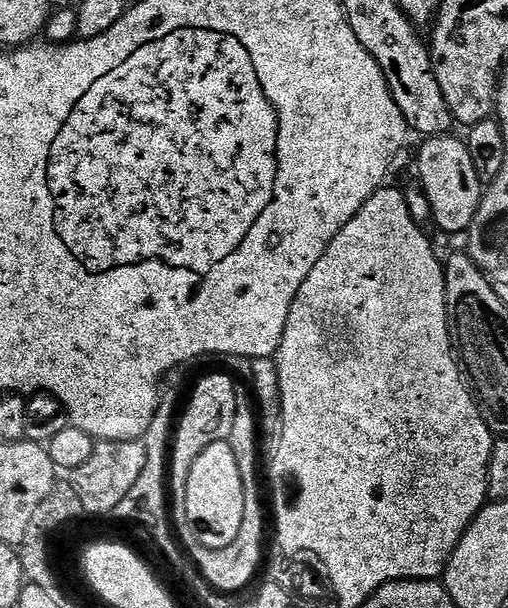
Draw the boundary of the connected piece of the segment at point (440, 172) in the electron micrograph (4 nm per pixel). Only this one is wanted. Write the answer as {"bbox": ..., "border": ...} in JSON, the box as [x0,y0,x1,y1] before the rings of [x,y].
{"bbox":[418,133,485,232],"border":[[[455,133],[432,135],[419,151],[418,182],[423,185],[425,197],[429,197],[431,217],[434,226],[443,231],[466,232],[477,213],[479,203],[483,200],[485,185],[477,177],[477,168],[473,165],[473,157],[469,157],[469,149],[462,138]]]}

